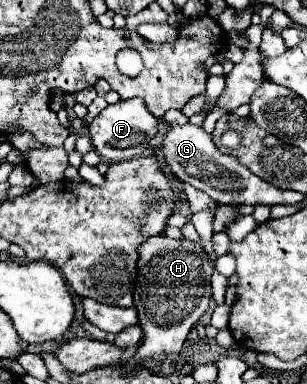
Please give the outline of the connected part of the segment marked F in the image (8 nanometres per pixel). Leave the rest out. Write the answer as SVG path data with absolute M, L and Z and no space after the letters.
M120 99L114 105L108 105L92 123L90 123L90 139L94 143L94 149L100 153L100 157L106 163L114 161L126 161L142 155L150 149L150 139L158 131L158 119L148 111L144 99Z

